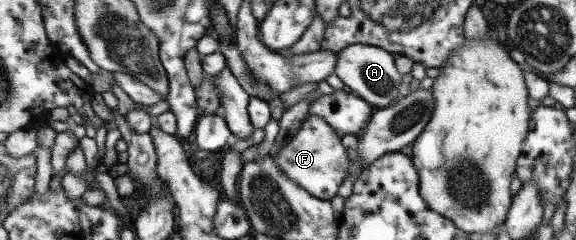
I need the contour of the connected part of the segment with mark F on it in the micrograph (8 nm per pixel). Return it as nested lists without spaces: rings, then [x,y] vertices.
[[[307,116],[294,138],[273,156],[286,177],[292,179],[296,186],[302,187],[320,200],[332,200],[338,194],[344,179],[348,177],[348,148],[342,144],[336,129],[322,116]]]

